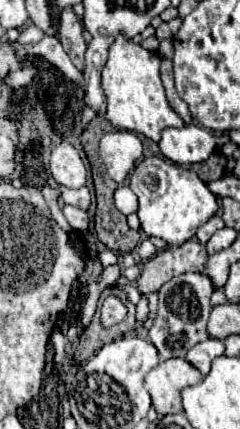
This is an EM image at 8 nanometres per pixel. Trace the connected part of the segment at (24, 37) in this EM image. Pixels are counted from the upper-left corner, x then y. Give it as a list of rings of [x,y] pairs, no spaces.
[[[27,24],[27,28],[21,30],[17,42],[19,44],[37,44],[41,38],[43,38],[41,30],[37,30],[37,26],[33,26],[33,24]]]

